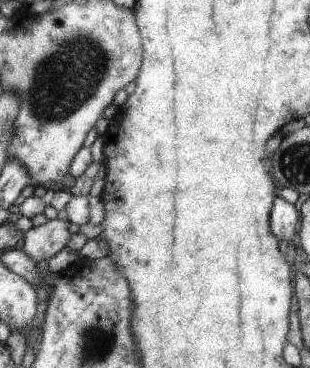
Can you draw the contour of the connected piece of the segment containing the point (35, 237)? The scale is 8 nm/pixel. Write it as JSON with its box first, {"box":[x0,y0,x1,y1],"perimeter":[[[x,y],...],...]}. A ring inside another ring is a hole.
{"box":[22,219,73,264],"perimeter":[[[48,219],[23,234],[22,250],[37,264],[64,247],[73,230],[68,220]]]}

